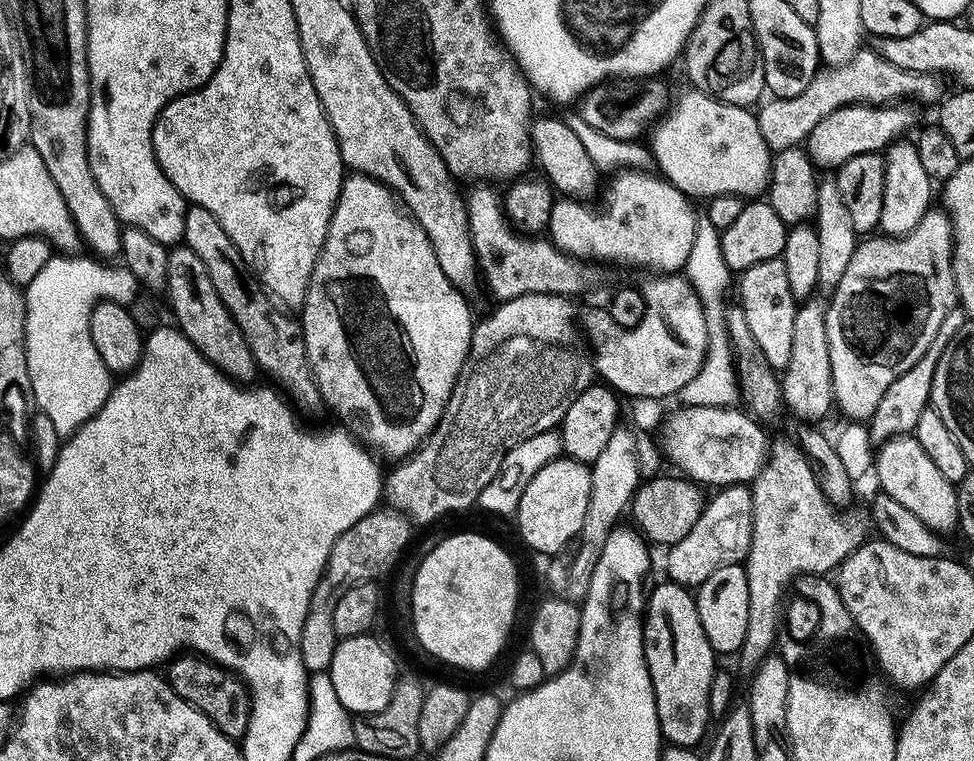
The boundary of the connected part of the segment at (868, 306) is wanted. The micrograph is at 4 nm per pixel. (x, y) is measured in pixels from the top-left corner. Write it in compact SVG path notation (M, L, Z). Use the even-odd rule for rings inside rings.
M929 210L920 219L918 226L904 236L876 234L859 241L854 250L854 258L846 265L842 282L831 289L832 301L826 304L826 334L830 350L830 370L832 371L832 399L835 407L849 421L867 422L871 420L886 386L894 382L930 346L942 318L957 307L958 293L952 270L952 221L943 210Z

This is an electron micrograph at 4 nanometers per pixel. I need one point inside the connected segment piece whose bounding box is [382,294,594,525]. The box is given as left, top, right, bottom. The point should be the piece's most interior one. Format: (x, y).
(528, 359)

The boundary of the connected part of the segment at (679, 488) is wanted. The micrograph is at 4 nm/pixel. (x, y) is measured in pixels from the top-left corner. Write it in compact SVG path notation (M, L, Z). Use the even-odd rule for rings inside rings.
M683 475L656 476L648 482L643 481L634 493L630 505L630 516L632 514L635 527L647 541L651 543L671 546L682 542L686 534L698 522L706 503L705 489L693 480Z

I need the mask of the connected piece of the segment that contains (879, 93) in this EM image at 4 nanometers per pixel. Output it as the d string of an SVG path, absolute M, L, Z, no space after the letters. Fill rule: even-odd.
M861 50L855 52L844 64L821 67L814 74L810 86L802 90L802 94L781 100L772 98L769 99L769 104L761 103L756 121L762 130L762 138L766 138L766 146L772 149L773 153L777 153L803 145L810 130L814 130L814 126L818 126L818 122L822 122L826 114L845 108L848 104L888 106L893 102L917 100L920 104L935 105L946 95L943 82L945 83L939 75L902 70L902 66L886 62L886 58L882 58L874 50Z

